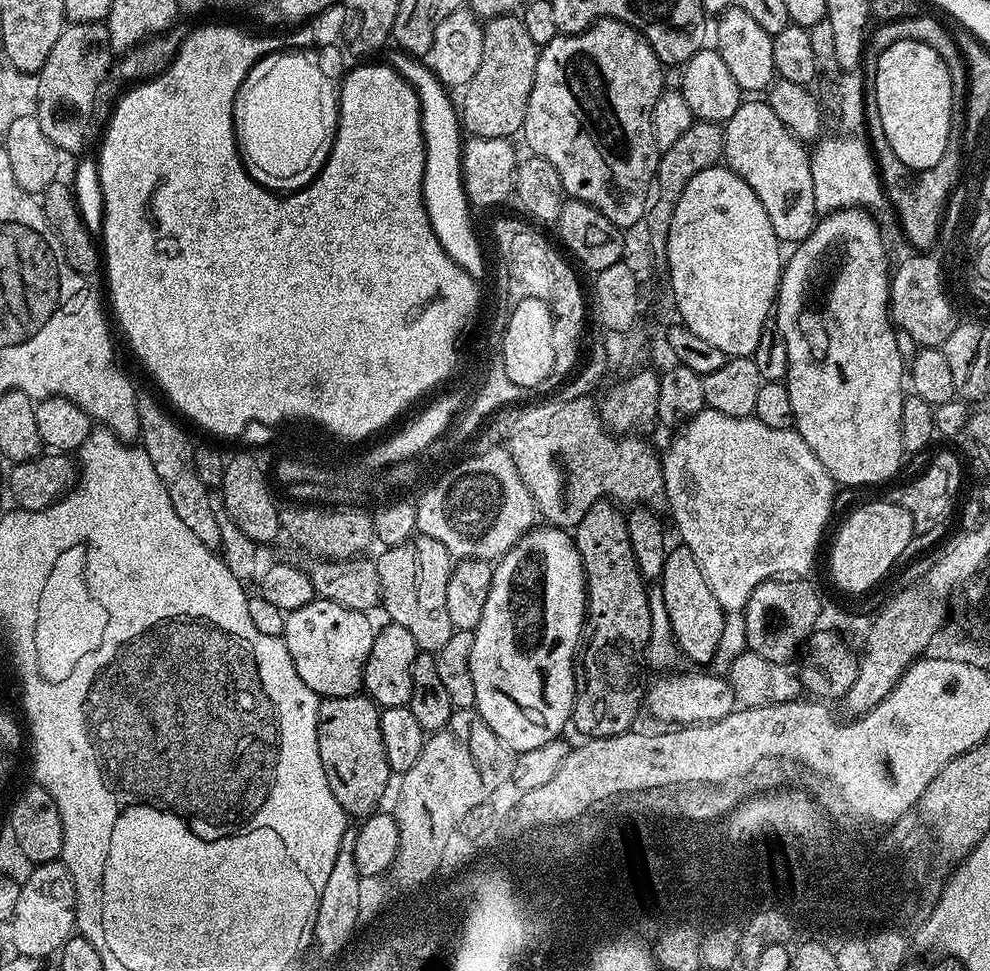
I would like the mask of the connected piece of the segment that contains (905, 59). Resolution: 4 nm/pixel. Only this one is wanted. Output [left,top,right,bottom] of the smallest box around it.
[874,40,954,172]

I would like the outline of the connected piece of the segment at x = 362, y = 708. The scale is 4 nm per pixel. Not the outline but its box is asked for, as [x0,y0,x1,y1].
[318,694,394,818]

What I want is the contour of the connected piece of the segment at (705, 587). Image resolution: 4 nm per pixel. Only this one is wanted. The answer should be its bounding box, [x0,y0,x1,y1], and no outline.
[658,547,726,666]

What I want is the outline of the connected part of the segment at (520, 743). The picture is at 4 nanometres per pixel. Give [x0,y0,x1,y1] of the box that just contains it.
[470,526,588,754]

